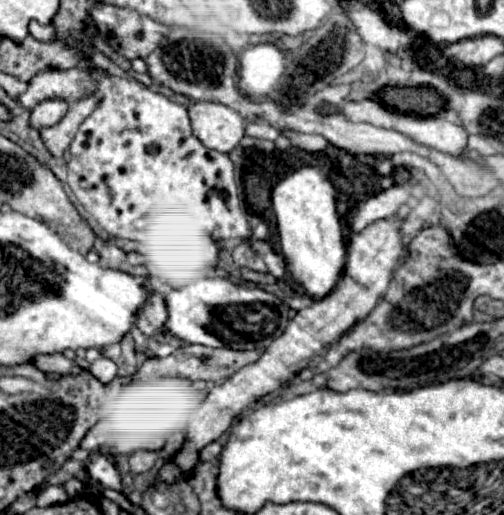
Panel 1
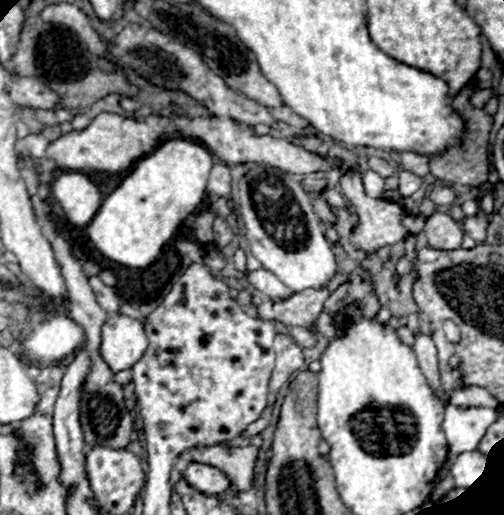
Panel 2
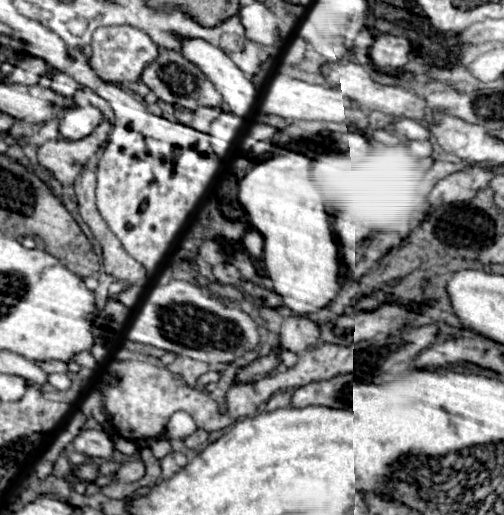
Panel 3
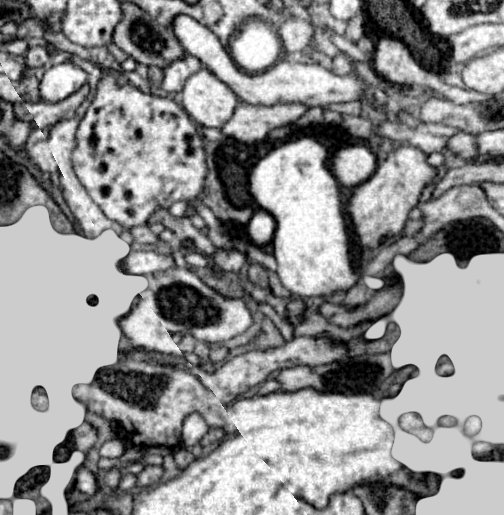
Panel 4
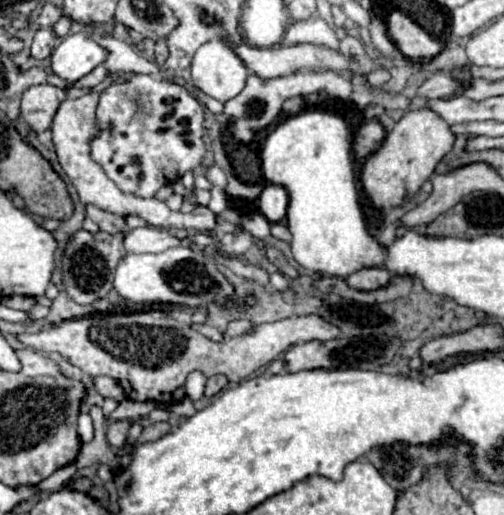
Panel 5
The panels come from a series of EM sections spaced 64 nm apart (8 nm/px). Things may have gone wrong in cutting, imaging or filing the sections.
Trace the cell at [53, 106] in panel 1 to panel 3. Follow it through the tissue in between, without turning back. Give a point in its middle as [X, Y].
[80, 122]

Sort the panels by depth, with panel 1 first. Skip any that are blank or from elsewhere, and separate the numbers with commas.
1, 2, 3, 4, 5

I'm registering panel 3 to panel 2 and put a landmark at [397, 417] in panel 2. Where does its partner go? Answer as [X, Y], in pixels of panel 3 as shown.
[4, 314]

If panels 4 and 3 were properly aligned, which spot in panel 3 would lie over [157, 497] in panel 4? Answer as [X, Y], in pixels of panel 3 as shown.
[143, 494]

